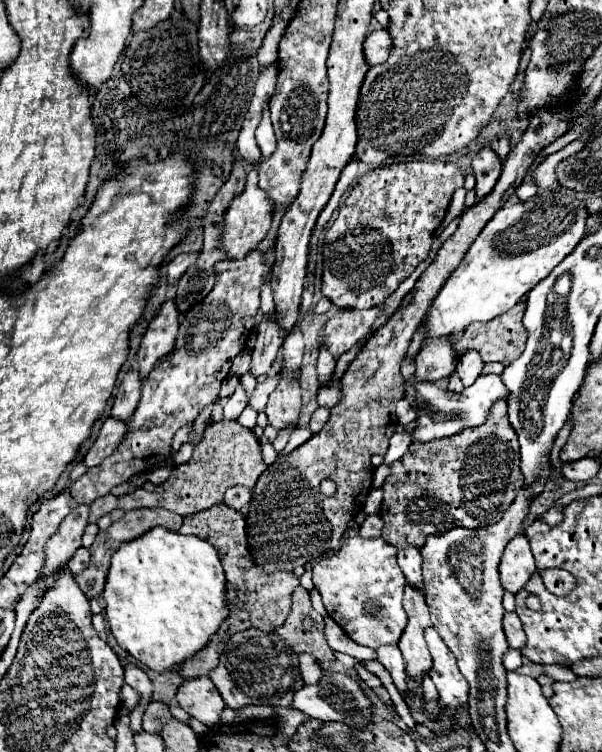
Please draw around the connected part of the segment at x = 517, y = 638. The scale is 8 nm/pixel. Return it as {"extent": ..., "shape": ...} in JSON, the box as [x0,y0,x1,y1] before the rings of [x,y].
{"extent":[502,613,526,649],"shape":[[[504,613],[502,625],[504,625],[504,633],[506,633],[506,639],[508,639],[510,647],[514,647],[514,649],[524,647],[526,637],[524,637],[524,629],[522,629],[520,617],[516,613]]]}

